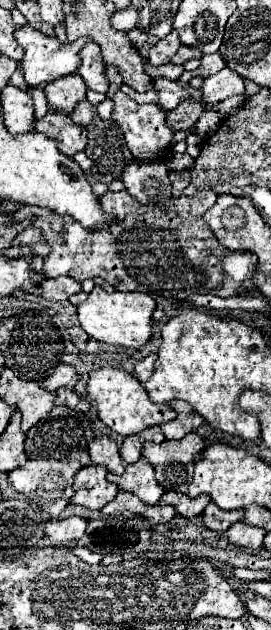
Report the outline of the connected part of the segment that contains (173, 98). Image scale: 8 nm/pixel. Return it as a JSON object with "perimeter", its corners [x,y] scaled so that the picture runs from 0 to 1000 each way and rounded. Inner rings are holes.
{"perimeter":[[[568,124],[568,146],[583,149],[583,162],[605,175],[642,175],[686,152],[708,152],[723,159],[745,156],[738,143],[716,143],[701,137],[657,137],[649,130],[620,127],[620,124]]]}

